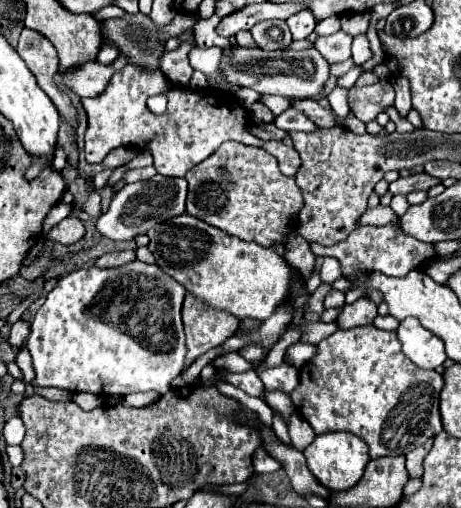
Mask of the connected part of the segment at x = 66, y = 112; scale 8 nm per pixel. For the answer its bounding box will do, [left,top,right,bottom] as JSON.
[17,29,77,129]

